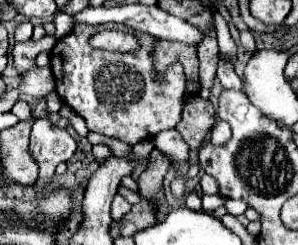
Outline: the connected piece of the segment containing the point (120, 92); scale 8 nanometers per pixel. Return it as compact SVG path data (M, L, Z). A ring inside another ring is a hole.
M101 25L101 27L75 27L69 35L57 41L51 51L51 71L57 81L57 93L63 103L67 103L77 115L81 115L89 131L103 133L115 139L135 145L141 139L153 139L163 129L173 129L181 119L181 103L185 95L185 73L179 63L171 65L165 73L163 83L153 79L151 49L155 37L145 33L135 33L139 47L135 51L109 51L95 49L89 39L103 31L117 29L127 31L119 25ZM77 55L83 63L77 65ZM111 69L133 69L133 71L111 71Z

